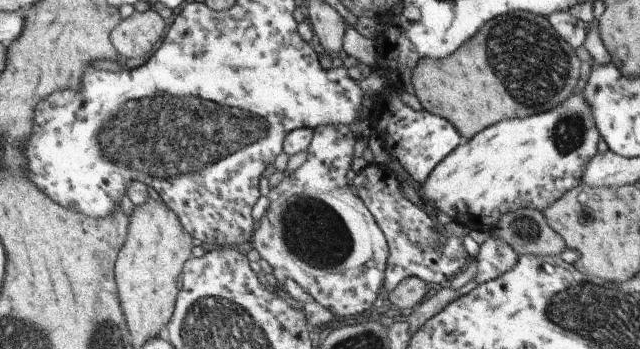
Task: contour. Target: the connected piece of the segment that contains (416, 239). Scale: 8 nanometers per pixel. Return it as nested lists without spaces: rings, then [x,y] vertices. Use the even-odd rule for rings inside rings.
[[[373,162],[364,165],[364,169],[355,172],[351,188],[372,215],[386,241],[383,299],[388,291],[392,291],[404,279],[416,277],[432,288],[438,288],[445,286],[457,273],[465,269],[469,257],[461,240],[444,235],[423,211],[404,197],[400,179],[387,165]]]

